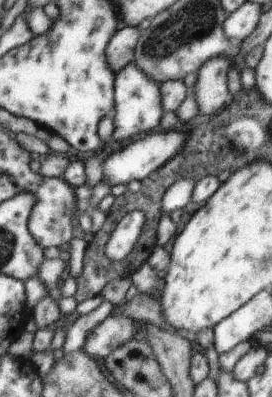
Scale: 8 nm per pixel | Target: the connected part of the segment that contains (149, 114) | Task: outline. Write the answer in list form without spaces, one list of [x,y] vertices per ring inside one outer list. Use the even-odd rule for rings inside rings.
[[[130,61],[122,71],[116,75],[116,109],[112,112],[114,119],[114,141],[124,141],[148,131],[154,131],[160,125],[162,117],[162,93],[161,84],[156,83],[142,67],[136,67],[134,61]]]

